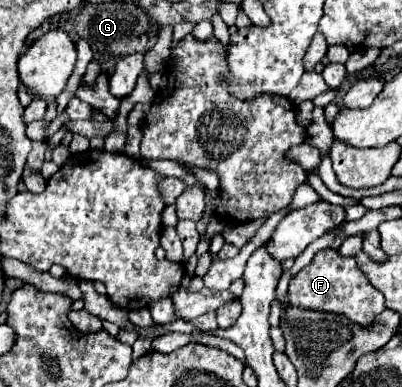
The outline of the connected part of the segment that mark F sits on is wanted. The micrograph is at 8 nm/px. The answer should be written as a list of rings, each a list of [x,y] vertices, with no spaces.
[[[334,248],[320,250],[308,266],[304,266],[292,280],[288,292],[290,304],[304,310],[324,310],[332,314],[342,314],[348,320],[360,326],[372,326],[374,318],[386,308],[384,296],[370,286],[370,280],[362,270],[358,270],[358,262],[352,256],[340,256]]]

